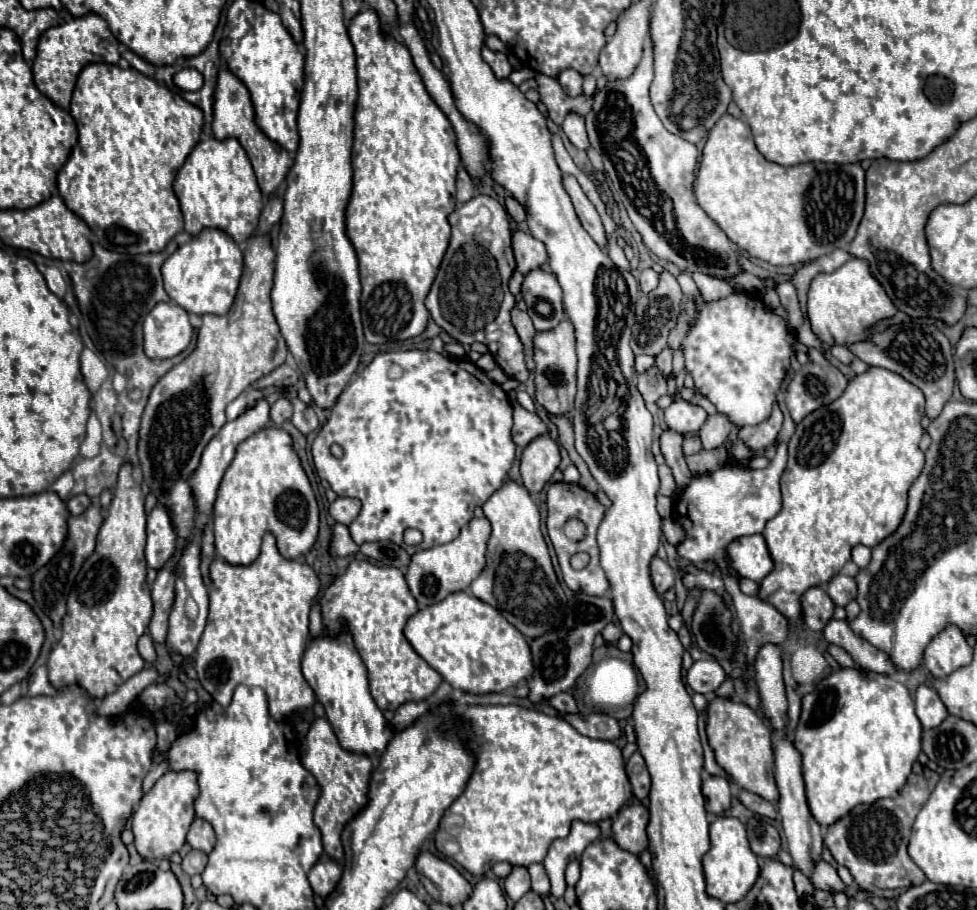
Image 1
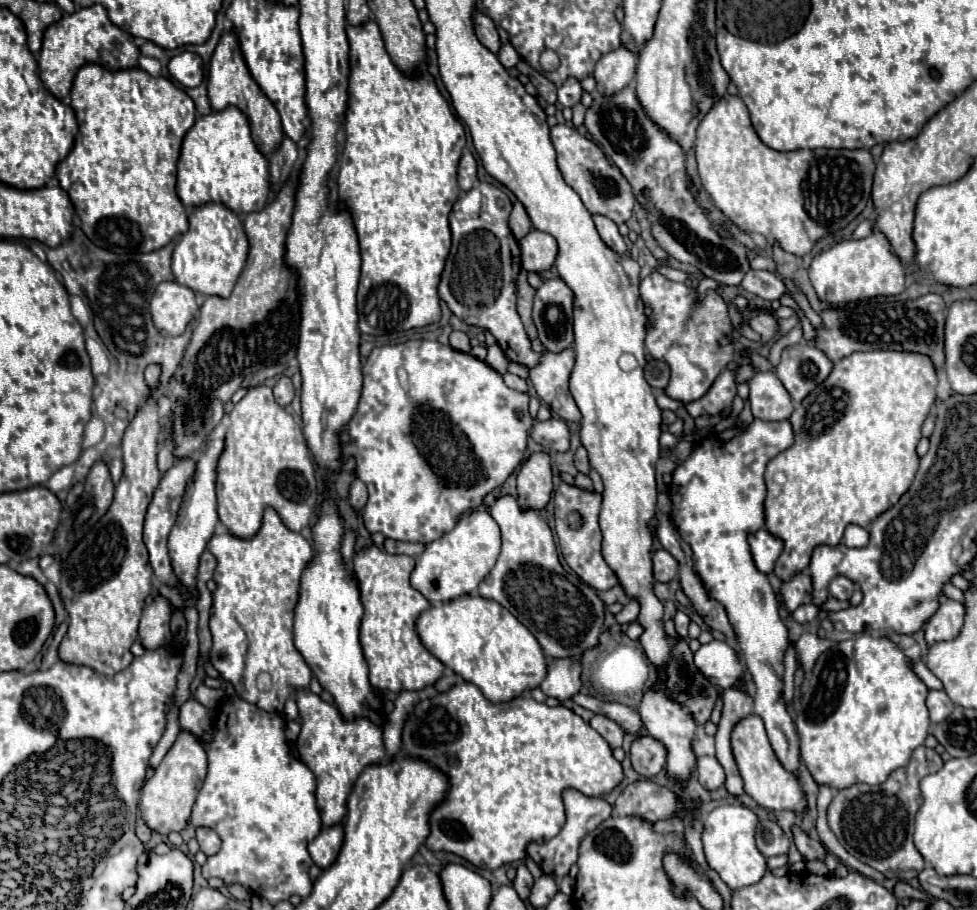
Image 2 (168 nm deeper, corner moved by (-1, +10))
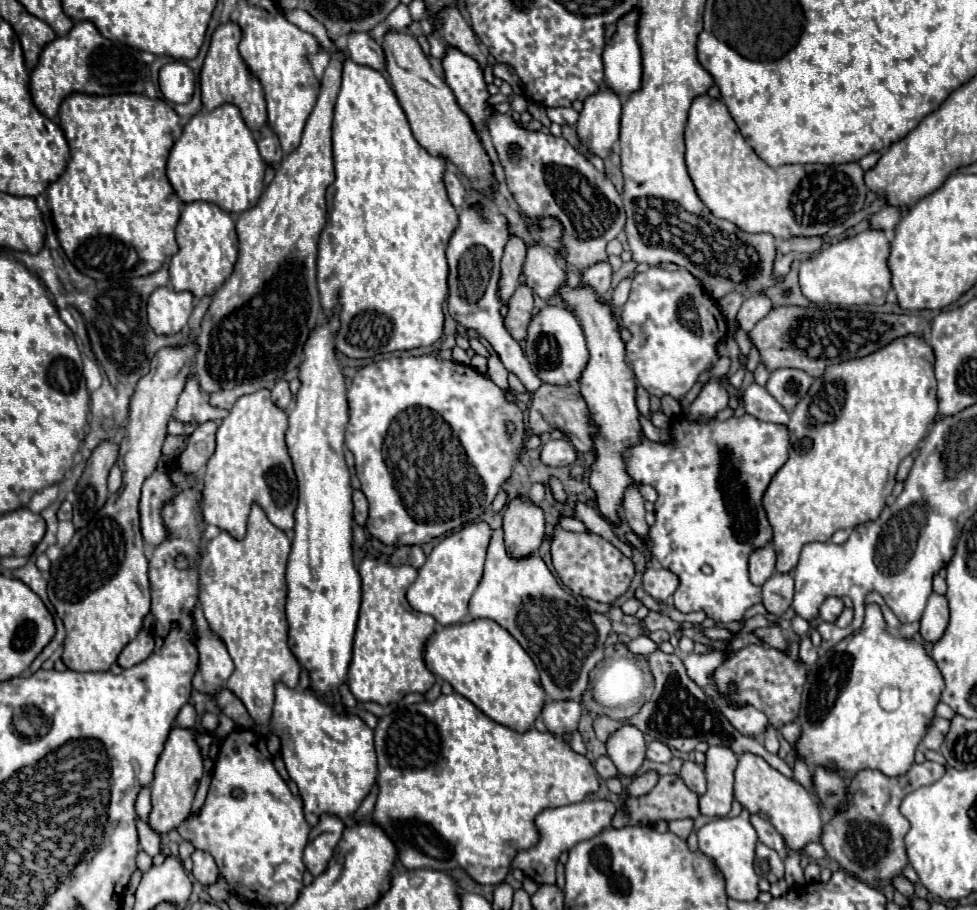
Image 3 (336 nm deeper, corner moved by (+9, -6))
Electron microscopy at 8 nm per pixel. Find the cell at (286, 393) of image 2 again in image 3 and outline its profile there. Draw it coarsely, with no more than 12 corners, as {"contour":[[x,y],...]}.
{"contour":[[278,380],[272,388],[272,402],[286,410],[292,394],[288,382]]}

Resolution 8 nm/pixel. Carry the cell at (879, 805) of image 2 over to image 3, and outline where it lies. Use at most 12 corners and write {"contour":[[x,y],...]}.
{"contour":[[912,764],[862,770],[820,844],[846,872],[882,886],[908,864],[906,794],[944,774]]}

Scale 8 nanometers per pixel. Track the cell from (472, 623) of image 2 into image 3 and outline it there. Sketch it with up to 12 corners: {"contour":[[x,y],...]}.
{"contour":[[494,620],[438,628],[424,662],[488,718],[526,732],[536,664]]}

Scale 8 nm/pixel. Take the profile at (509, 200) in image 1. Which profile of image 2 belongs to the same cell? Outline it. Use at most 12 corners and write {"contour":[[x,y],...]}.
{"contour":[[514,202],[510,230],[522,240],[532,222],[520,202]]}

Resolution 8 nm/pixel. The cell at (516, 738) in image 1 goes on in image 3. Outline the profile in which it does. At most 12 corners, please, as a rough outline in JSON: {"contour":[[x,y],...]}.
{"contour":[[460,694],[380,716],[372,822],[410,868],[504,882],[598,792]]}

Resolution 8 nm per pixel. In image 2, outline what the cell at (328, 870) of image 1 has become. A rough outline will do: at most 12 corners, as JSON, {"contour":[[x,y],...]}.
{"contour":[[342,824],[322,828],[308,846],[314,864],[326,870],[336,860]]}

